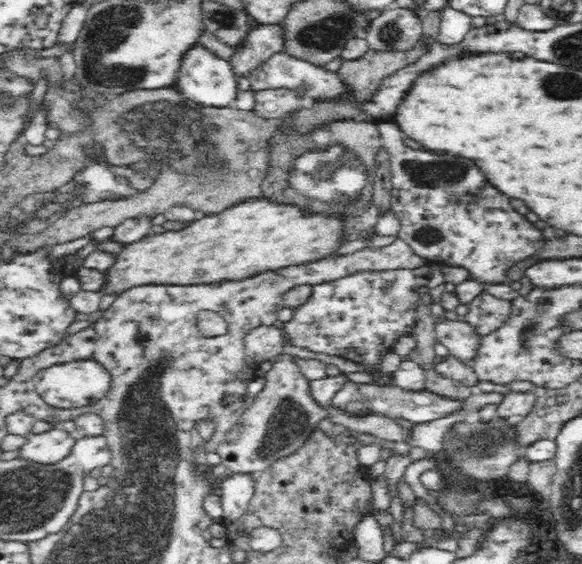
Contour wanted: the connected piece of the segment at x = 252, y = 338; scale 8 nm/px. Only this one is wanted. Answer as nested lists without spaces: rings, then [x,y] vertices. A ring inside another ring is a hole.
[[[260,326],[245,336],[245,351],[256,363],[272,360],[278,356],[286,340],[278,327]]]

